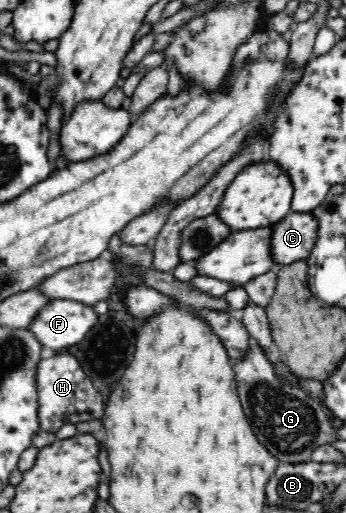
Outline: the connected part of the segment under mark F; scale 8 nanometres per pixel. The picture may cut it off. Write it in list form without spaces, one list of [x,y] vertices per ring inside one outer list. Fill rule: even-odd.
[[[54,299],[38,312],[29,328],[47,353],[55,353],[82,340],[98,317],[92,306]]]

